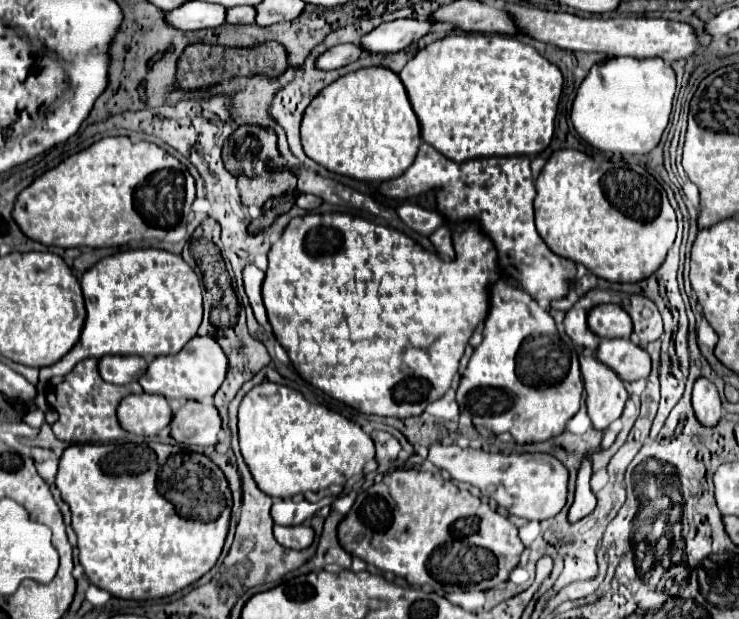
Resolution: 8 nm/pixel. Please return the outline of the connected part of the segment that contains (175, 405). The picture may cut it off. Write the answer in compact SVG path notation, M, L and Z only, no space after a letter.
M194 336L178 354L160 356L148 364L148 370L142 374L138 384L148 394L160 394L168 398L168 406L176 413L186 400L196 400L204 406L214 406L213 398L220 384L224 382L228 370L228 360L216 340L208 336Z

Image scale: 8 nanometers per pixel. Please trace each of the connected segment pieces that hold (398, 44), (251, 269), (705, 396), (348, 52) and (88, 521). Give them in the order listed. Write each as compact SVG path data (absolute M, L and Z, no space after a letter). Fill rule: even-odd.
M394 20L384 22L366 36L362 36L360 46L366 52L398 52L428 34L432 22L428 20Z
M248 264L244 270L242 270L242 280L244 280L244 290L246 290L246 296L250 300L250 306L254 310L254 316L260 324L268 324L268 318L266 318L266 308L262 304L262 296L260 296L260 286L262 286L262 280L264 280L264 272L260 268L256 268L254 264Z
M698 378L694 382L692 390L692 406L696 412L696 418L704 426L716 426L720 416L722 416L722 406L720 406L720 396L716 386L708 378Z
M340 44L340 46L326 50L322 56L318 56L316 68L334 70L334 68L340 68L340 66L354 62L360 54L362 54L362 48L358 44Z
M110 442L110 444L72 444L68 446L58 464L58 474L56 474L56 488L60 490L62 500L70 506L72 512L72 528L78 536L78 550L80 550L80 564L84 568L84 574L88 580L106 592L110 592L116 598L124 600L152 600L152 598L164 598L170 596L190 584L194 584L198 578L202 578L218 560L224 538L228 532L228 522L230 522L230 508L232 508L232 494L228 488L228 482L222 474L222 470L204 454L192 452L186 446L170 446L170 444L160 444L160 442Z

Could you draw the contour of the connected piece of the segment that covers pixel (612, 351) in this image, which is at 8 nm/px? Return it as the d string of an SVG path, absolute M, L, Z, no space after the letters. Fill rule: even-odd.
M624 338L602 340L596 350L596 358L598 362L604 362L610 370L614 370L624 382L648 378L650 374L648 352Z

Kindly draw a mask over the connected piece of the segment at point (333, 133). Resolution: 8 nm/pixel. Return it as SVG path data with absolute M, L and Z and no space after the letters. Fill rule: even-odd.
M360 68L312 100L300 136L304 152L326 170L362 182L384 182L410 168L420 146L420 124L398 74L388 68Z

